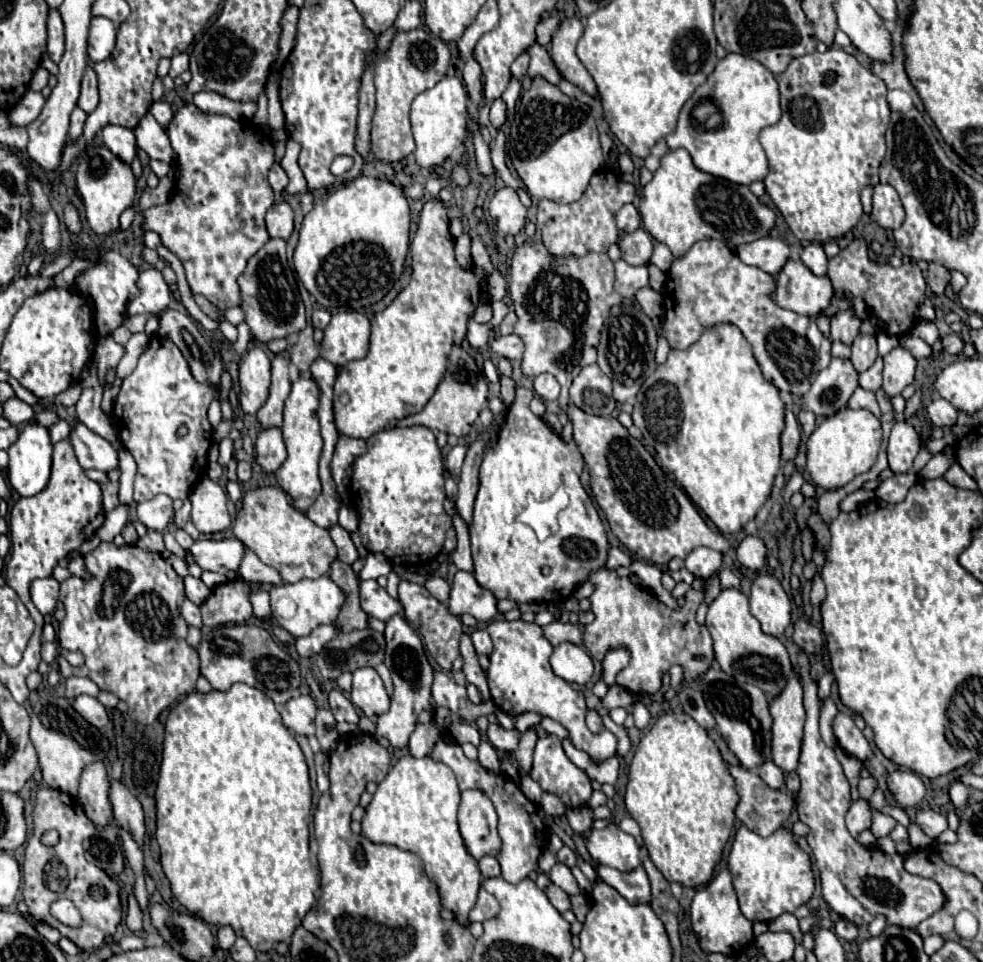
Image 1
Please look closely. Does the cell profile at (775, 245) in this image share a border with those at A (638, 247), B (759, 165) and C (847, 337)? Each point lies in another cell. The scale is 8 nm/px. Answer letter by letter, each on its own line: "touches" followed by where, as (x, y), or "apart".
A: apart
B: apart
C: apart

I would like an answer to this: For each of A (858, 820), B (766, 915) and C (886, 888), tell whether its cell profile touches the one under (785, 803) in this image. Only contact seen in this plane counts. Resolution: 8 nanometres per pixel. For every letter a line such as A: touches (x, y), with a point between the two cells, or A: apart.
A: apart
B: touches (759, 833)
C: touches (797, 800)

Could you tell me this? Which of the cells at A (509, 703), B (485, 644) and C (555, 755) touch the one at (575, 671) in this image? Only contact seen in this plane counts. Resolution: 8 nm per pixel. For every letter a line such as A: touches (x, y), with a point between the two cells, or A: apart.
A: touches (554, 671)
B: apart
C: apart

